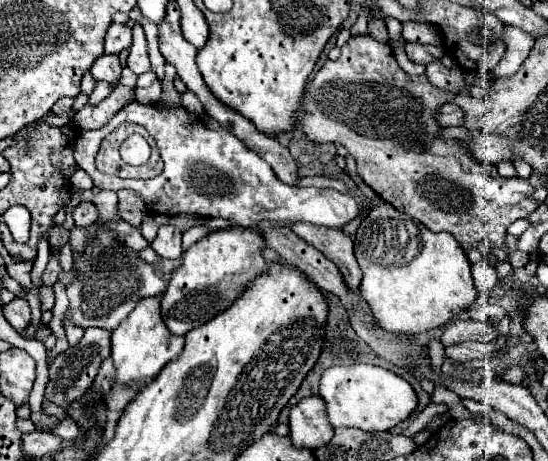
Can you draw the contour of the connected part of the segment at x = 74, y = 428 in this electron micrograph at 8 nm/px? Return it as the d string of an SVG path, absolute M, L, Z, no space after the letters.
M72 417L62 419L50 433L58 435L64 441L78 441L80 439L80 429L78 429L78 425L76 425L76 421Z

